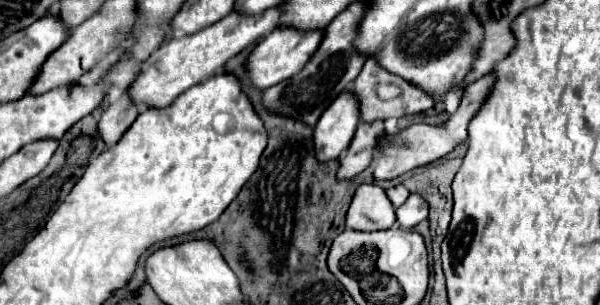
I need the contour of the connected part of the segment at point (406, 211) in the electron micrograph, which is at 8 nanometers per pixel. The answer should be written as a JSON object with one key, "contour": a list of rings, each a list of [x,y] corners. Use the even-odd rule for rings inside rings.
{"contour":[[[409,194],[405,204],[397,208],[397,224],[401,230],[411,230],[429,214],[429,204],[421,194]]]}

